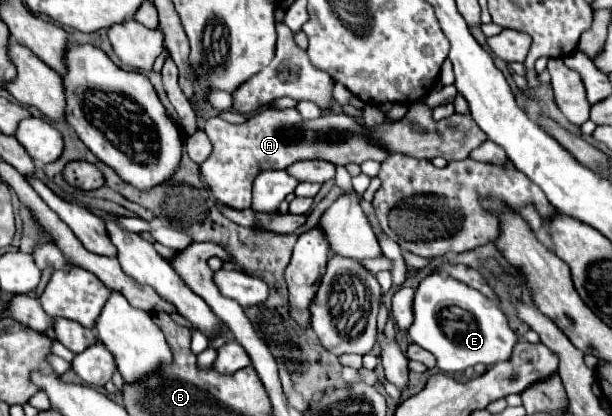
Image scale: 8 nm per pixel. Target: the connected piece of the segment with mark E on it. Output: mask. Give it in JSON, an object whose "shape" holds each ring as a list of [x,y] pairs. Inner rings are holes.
{"shape":[[[442,273],[420,281],[414,297],[414,323],[408,329],[408,335],[416,345],[436,357],[436,367],[444,373],[464,371],[476,363],[490,367],[498,361],[508,361],[518,343],[518,335],[510,329],[506,315],[498,307],[492,307],[488,297]],[[450,307],[460,307],[468,317],[442,315],[442,311],[448,311]]]}

